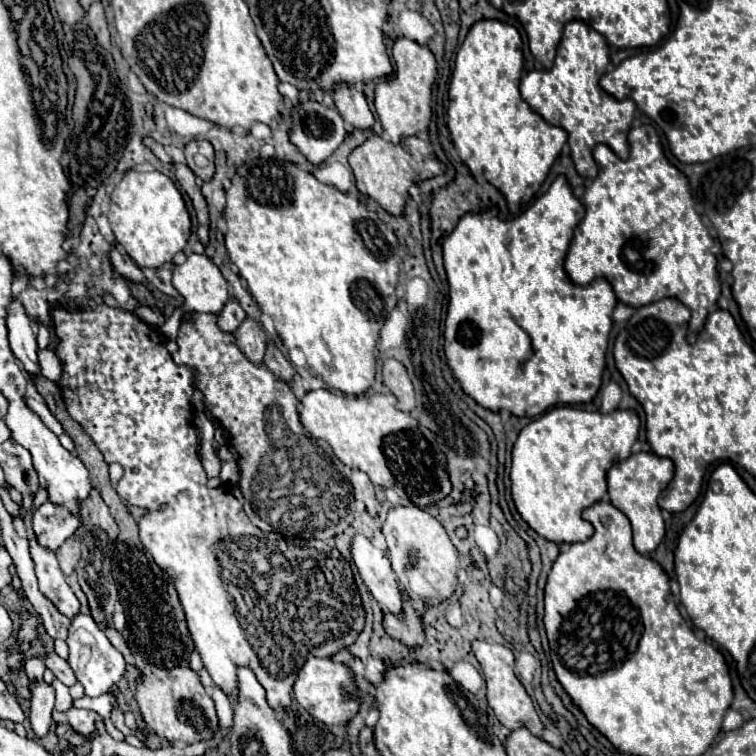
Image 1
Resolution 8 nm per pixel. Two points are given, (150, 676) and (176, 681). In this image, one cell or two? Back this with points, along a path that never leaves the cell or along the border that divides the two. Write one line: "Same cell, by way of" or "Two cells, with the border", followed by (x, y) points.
Same cell, by way of (156, 684)

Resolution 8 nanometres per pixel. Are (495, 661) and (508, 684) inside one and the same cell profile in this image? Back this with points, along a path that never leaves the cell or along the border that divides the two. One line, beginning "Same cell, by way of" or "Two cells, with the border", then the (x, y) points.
Same cell, by way of (505, 672)

